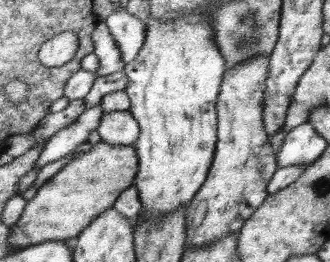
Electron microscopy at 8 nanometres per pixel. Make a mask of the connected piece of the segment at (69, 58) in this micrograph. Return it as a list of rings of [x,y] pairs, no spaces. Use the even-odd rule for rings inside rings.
[[[69,30],[63,34],[58,34],[44,44],[40,52],[40,60],[52,68],[63,67],[74,60],[80,48],[79,34]]]

